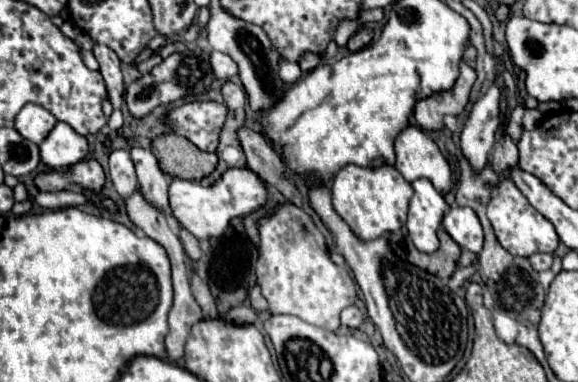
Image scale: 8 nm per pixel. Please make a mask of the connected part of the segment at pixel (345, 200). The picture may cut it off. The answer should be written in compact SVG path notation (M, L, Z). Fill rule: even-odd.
M345 165L333 177L331 193L333 193L335 211L347 221L353 233L363 241L371 241L385 233L395 233L405 225L407 205L409 199L413 197L413 187L391 165L367 167L367 169L357 165Z

